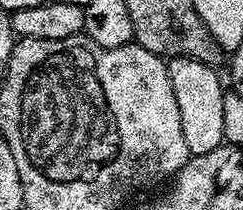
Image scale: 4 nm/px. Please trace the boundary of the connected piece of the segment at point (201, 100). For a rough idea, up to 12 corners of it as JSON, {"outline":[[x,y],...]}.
{"outline":[[195,59],[168,62],[190,155],[223,144],[218,70]]}

